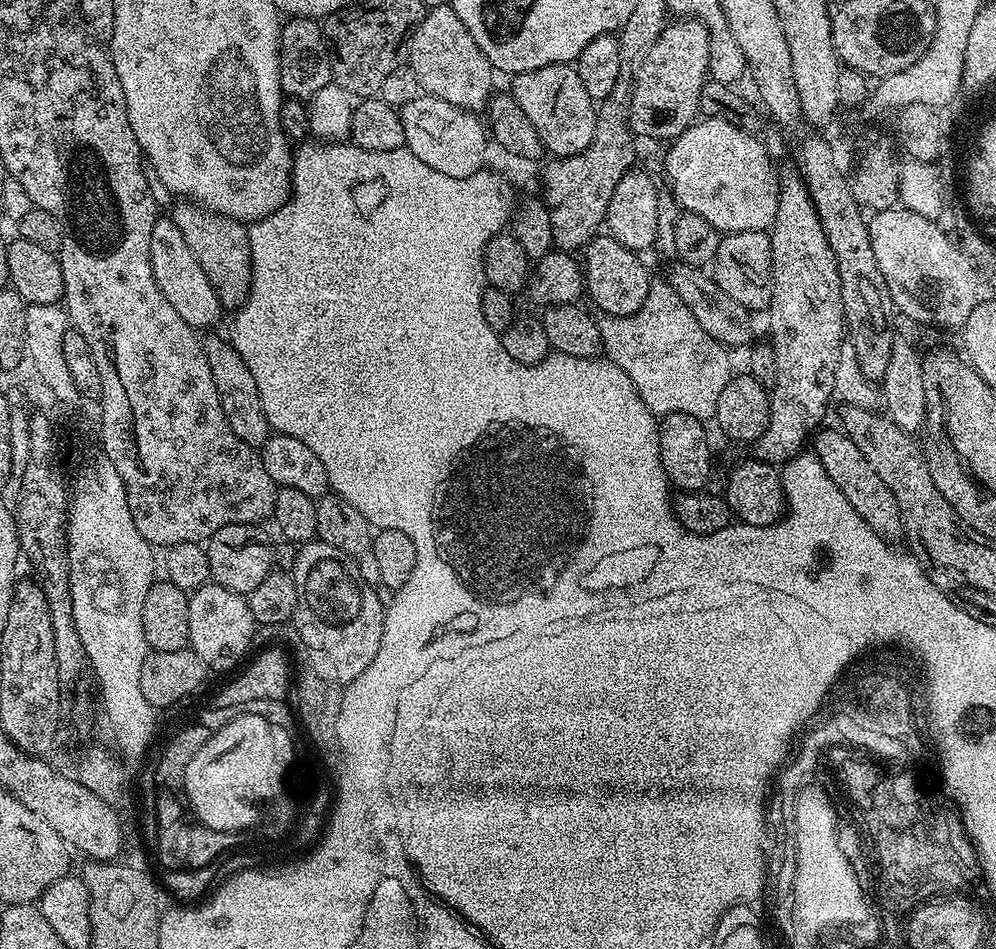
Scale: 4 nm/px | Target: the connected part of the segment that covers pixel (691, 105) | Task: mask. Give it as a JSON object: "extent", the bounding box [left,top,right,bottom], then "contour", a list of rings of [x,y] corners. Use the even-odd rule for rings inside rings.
{"extent":[630,18,710,142],"contour":[[[676,18],[665,24],[662,34],[639,57],[640,65],[636,68],[636,89],[631,89],[630,100],[637,104],[636,113],[630,116],[630,127],[637,137],[653,136],[656,140],[671,142],[697,123],[700,116],[700,95],[702,86],[707,84],[708,63],[710,62],[710,42],[708,31],[700,20]]]}

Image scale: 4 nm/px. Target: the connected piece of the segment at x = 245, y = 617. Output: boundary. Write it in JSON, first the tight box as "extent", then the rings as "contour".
{"extent":[188,582,258,669],"contour":[[[209,582],[190,593],[188,605],[190,606],[188,642],[205,666],[209,669],[232,668],[240,659],[243,661],[249,655],[248,647],[251,646],[252,640],[254,641],[258,625],[245,597]]]}

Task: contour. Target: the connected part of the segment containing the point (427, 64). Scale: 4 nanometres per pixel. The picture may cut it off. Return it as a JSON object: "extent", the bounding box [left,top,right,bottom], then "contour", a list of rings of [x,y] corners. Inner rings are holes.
{"extent":[406,2,494,113],"contour":[[[445,2],[442,6],[425,11],[422,22],[412,31],[412,35],[406,41],[406,64],[414,70],[421,89],[427,95],[442,98],[442,102],[450,102],[450,106],[458,106],[467,112],[479,113],[494,95],[492,63],[488,61],[486,54],[482,54],[482,50],[478,50],[478,42],[474,42],[470,30],[466,30],[466,22],[458,18],[451,3]]]}

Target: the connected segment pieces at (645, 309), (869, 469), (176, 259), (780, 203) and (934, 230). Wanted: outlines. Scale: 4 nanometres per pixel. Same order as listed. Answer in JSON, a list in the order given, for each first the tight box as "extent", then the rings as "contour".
[{"extent":[597,277,734,421],"contour":[[[653,277],[648,284],[649,297],[632,315],[604,316],[597,324],[601,347],[607,359],[616,364],[630,378],[652,414],[663,418],[670,413],[688,413],[691,417],[709,421],[716,415],[718,397],[732,380],[734,369],[729,351],[706,334],[693,312],[682,302],[667,279]]]},{"extent":[814,427,904,541],"contour":[[[821,427],[815,433],[814,444],[815,440],[814,454],[822,462],[822,470],[826,470],[826,474],[830,474],[830,482],[834,482],[834,486],[838,486],[842,494],[846,494],[846,502],[854,506],[858,518],[862,518],[862,522],[866,522],[866,526],[870,526],[870,530],[874,530],[874,534],[878,534],[883,540],[899,541],[897,539],[901,539],[904,523],[902,510],[898,510],[898,498],[894,498],[890,486],[886,486],[886,482],[878,478],[874,466],[866,462],[866,454],[862,454],[862,450],[858,450],[858,446],[854,446],[851,438],[839,427]]]},{"extent":[150,218,222,330],"contour":[[[158,218],[154,222],[154,230],[150,230],[150,266],[154,270],[154,282],[158,282],[158,290],[162,290],[162,298],[178,310],[182,322],[197,330],[212,330],[220,320],[222,309],[220,299],[210,286],[202,266],[198,266],[198,258],[190,254],[190,246],[186,246],[186,238],[182,238],[182,230],[170,218]]]},{"extent":[755,170,846,462],"contour":[[[791,170],[779,177],[774,200],[774,219],[770,229],[774,255],[772,257],[772,297],[766,309],[768,332],[779,360],[779,376],[770,388],[772,409],[768,415],[768,429],[755,441],[755,455],[769,462],[787,462],[809,443],[810,437],[821,427],[820,419],[828,408],[835,390],[834,370],[838,369],[838,354],[846,336],[844,303],[840,289],[838,262],[826,234],[822,230],[820,215],[808,193],[799,171]]]},{"extent":[868,206,979,330],"contour":[[[902,206],[873,213],[868,233],[893,307],[920,324],[958,330],[979,301],[979,275],[971,258],[938,225]]]}]

